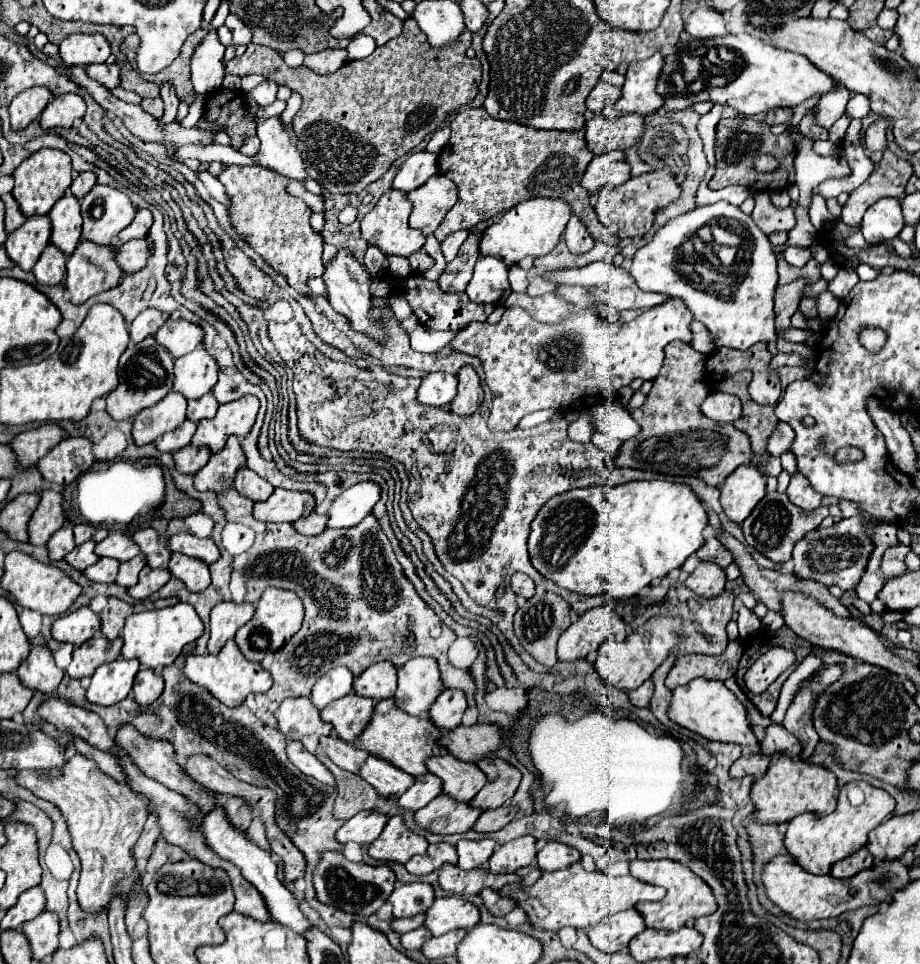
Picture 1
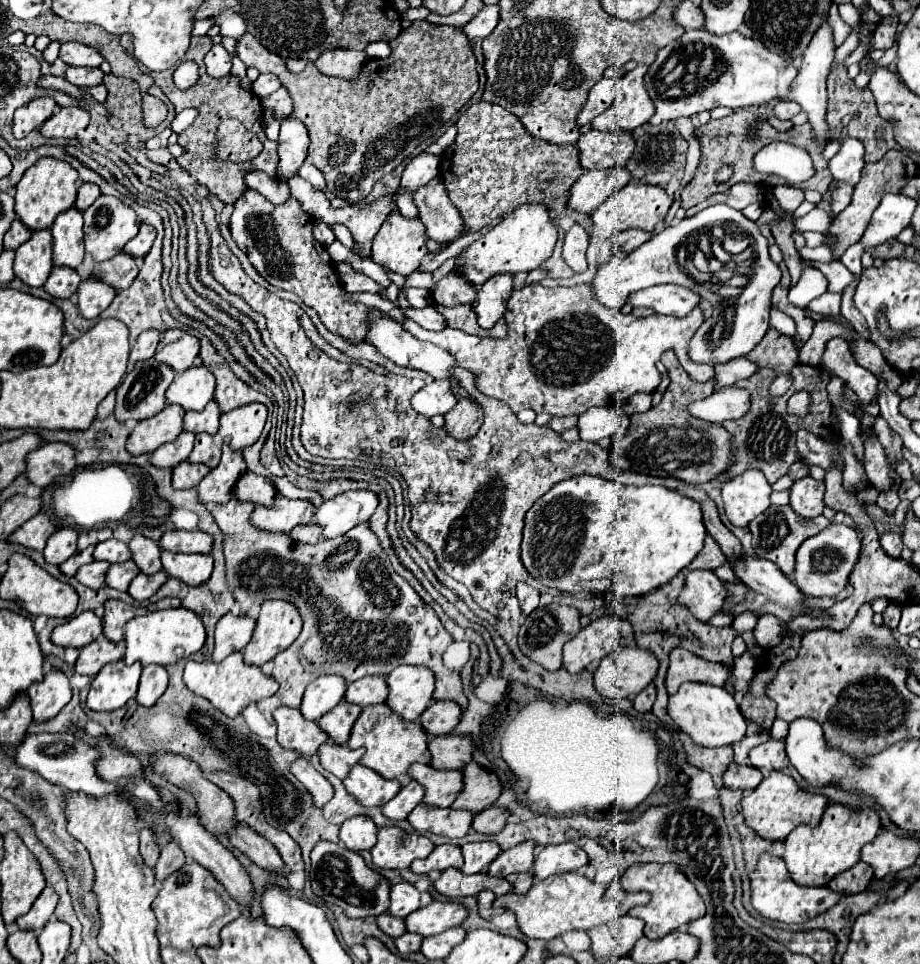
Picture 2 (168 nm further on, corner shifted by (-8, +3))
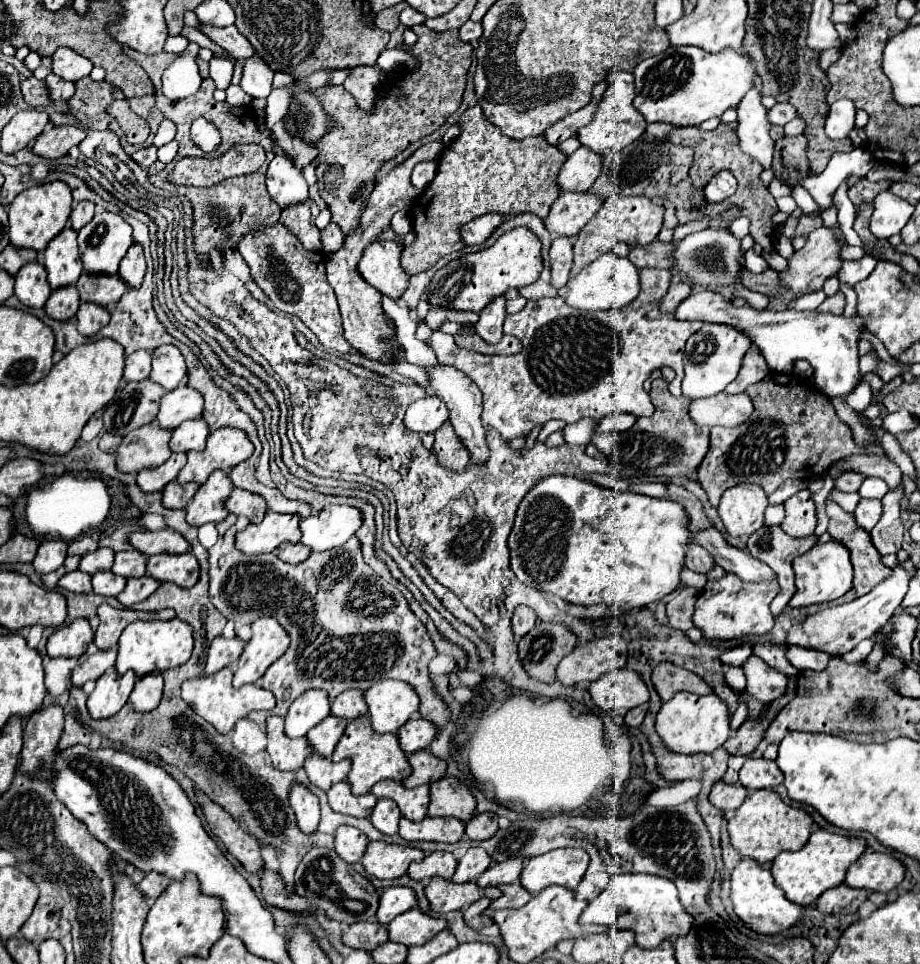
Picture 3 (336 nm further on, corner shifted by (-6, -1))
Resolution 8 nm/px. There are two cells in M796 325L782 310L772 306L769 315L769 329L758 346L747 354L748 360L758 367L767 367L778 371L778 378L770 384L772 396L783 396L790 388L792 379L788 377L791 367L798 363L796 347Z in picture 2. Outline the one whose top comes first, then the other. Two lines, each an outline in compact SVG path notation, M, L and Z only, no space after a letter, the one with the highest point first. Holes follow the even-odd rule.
M772 306L770 310L769 327L782 332L782 334L786 334L792 340L796 339L797 331L793 318L782 310L775 308L775 306Z
M769 327L758 346L747 354L746 358L756 366L778 371L778 378L770 384L772 396L783 396L790 388L792 379L788 372L798 363L798 349L795 340Z

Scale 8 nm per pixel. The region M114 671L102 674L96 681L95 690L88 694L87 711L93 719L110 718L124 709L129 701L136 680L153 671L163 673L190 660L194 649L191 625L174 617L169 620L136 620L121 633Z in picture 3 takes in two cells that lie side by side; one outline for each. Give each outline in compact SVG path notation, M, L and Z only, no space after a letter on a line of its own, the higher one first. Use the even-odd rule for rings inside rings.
M174 617L169 620L136 620L121 633L114 672L118 675L133 670L138 678L153 671L163 673L190 660L194 649L194 636L191 625Z
M133 670L122 675L114 671L102 674L96 681L95 690L88 694L86 700L87 711L91 718L110 718L124 709L137 679Z

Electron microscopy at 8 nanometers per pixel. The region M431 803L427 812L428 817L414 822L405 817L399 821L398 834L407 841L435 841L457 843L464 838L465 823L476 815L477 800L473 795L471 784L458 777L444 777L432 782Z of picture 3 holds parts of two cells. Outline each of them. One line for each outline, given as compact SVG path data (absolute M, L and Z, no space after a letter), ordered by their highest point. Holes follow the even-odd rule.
M444 777L432 782L428 817L454 817L469 822L476 815L477 800L471 784L458 777Z
M401 817L398 834L407 841L457 843L464 831L465 823L454 817L426 817L417 822Z

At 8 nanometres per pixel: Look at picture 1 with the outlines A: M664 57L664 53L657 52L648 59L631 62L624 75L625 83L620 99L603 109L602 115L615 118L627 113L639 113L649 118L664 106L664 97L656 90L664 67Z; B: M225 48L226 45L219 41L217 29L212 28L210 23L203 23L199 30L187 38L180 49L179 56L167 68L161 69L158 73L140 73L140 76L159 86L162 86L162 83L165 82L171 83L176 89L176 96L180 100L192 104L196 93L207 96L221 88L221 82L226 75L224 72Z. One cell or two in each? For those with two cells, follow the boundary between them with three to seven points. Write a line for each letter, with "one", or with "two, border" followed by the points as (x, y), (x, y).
A: one
B: two, border (211, 27), (194, 47), (189, 60), (190, 81), (192, 88), (196, 92)

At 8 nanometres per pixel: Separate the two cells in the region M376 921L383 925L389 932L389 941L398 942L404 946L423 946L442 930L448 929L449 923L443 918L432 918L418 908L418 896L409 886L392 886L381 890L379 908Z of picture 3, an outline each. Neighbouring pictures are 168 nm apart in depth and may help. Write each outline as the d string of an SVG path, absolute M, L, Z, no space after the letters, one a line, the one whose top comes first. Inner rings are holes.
M392 886L381 890L376 921L389 925L398 914L418 907L418 896L409 886Z
M418 907L403 914L398 914L386 928L389 941L398 942L404 946L423 946L442 930L448 929L449 923L443 918L432 918Z

